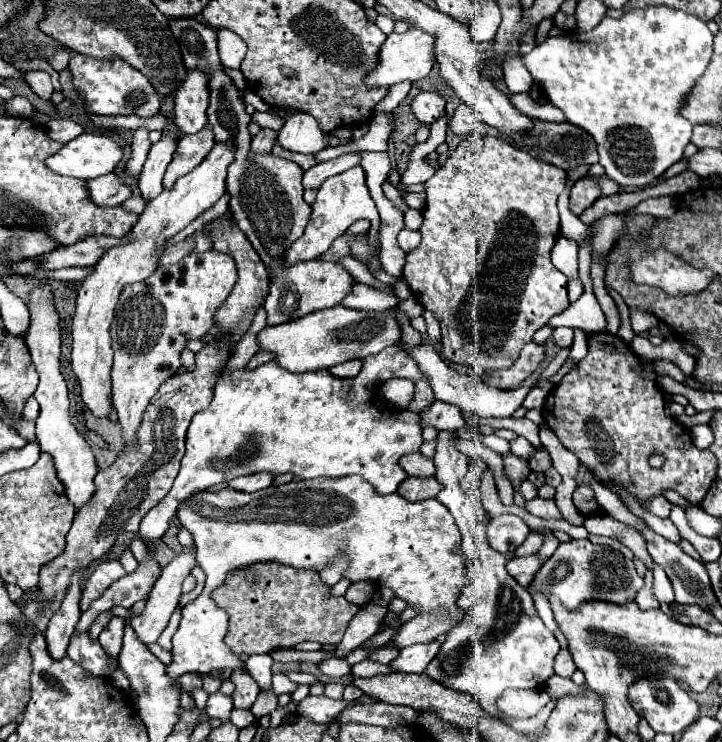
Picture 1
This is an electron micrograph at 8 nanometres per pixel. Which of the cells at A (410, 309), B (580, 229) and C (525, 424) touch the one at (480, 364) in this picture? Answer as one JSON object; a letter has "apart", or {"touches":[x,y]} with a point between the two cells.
{"A":{"touches":[419,302]},"B":{"touches":[558,210]},"C":"apart"}

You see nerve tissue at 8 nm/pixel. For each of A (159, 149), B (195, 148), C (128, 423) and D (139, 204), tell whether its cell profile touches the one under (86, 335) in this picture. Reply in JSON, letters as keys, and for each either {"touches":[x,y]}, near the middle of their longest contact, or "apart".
{"A":{"touches":[157,194]},"B":{"touches":[192,169]},"C":{"touches":[110,333]},"D":{"touches":[144,207]}}

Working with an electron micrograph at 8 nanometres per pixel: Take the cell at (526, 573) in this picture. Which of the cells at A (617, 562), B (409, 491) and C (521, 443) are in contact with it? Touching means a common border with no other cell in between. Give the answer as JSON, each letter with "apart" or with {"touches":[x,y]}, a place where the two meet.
{"A":{"touches":[536,573]},"B":"apart","C":"apart"}

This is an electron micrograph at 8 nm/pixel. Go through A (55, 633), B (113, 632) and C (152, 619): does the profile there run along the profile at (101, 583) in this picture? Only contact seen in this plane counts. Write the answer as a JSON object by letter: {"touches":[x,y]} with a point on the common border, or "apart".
{"A":{"touches":[80,599]},"B":"apart","C":"apart"}

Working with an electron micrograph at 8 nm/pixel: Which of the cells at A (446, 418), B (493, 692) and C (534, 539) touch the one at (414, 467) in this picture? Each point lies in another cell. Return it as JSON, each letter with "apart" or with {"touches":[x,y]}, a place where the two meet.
{"A":"apart","B":{"touches":[434,466]},"C":"apart"}

